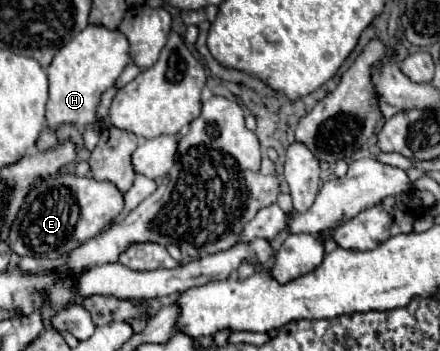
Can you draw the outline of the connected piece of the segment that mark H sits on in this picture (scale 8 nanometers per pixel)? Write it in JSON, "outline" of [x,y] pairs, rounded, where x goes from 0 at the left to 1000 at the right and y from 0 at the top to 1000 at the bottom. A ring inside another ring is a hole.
{"outline":[[[202,68],[157,125],[148,125],[107,194],[111,291],[107,291],[107,365],[134,370],[143,353],[193,365],[216,348],[216,319],[230,268],[261,239],[280,194],[293,182],[293,125],[270,85],[239,85],[234,74]]]}

